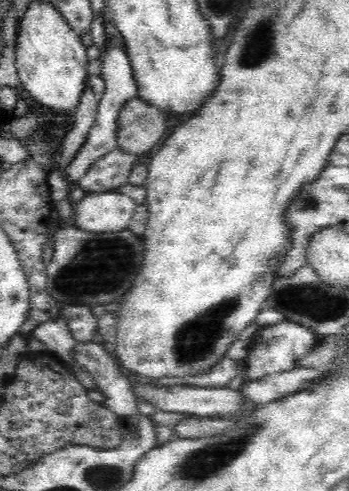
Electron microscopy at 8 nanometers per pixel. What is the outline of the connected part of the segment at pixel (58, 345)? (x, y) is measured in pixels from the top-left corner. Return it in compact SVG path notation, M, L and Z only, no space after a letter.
M61 317L41 323L39 327L35 328L32 337L41 341L50 354L55 354L62 360L74 363L71 359L71 352L75 346L78 346L78 343L72 336L67 322Z

